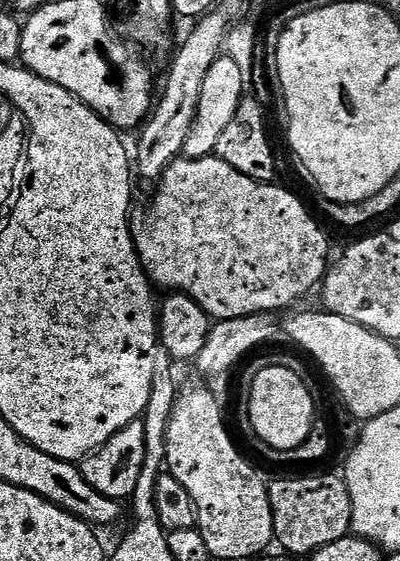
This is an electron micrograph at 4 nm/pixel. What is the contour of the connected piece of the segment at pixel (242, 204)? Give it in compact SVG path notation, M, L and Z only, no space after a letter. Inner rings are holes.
M210 155L205 158L188 160L180 158L174 160L165 170L165 174L157 181L159 188L155 192L155 197L151 200L151 209L143 216L143 221L136 223L133 228L135 238L135 249L139 255L139 261L143 263L143 271L147 273L152 285L163 288L171 288L172 293L182 294L193 298L201 310L210 314L212 321L236 320L242 316L257 316L260 314L279 314L282 308L287 308L290 304L295 304L306 292L311 292L320 287L323 277L327 274L331 256L331 244L327 241L325 233L319 229L319 224L307 213L307 208L291 192L286 192L283 188L278 188L278 183L258 184L253 178L245 178L229 162L225 162L220 156Z

